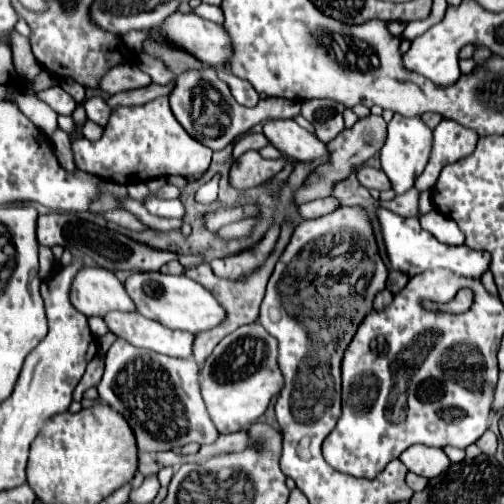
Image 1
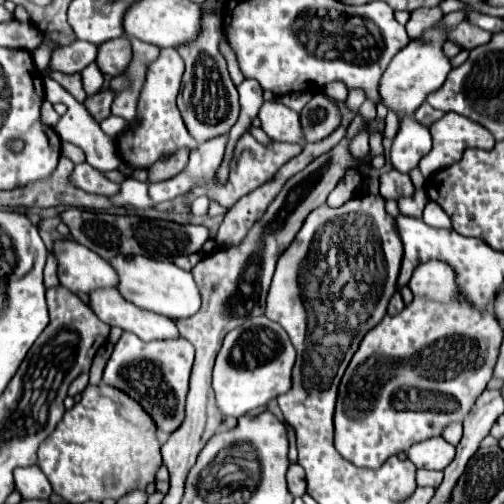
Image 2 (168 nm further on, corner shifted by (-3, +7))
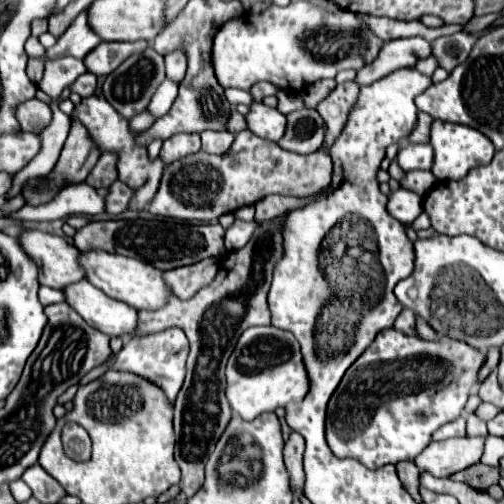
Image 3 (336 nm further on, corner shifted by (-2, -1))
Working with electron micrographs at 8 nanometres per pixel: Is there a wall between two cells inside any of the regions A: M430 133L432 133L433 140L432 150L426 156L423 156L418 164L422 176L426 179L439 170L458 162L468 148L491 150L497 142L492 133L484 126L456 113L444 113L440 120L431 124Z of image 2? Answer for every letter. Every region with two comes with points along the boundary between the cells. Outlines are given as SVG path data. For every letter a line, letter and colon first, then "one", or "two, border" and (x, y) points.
A: one

